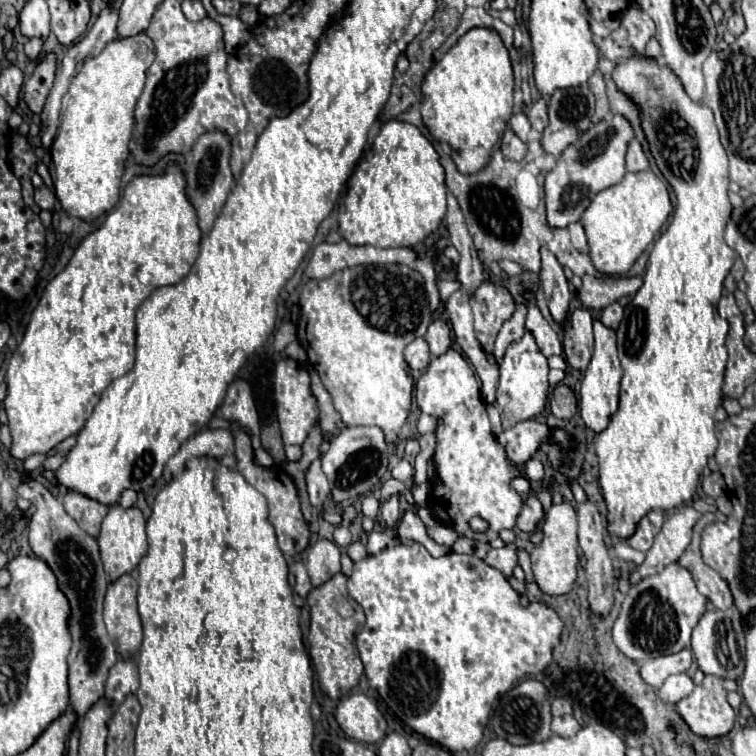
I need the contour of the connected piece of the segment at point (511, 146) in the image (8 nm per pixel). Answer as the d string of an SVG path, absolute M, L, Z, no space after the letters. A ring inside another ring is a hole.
M508 128L502 136L502 144L500 144L500 150L504 152L506 158L510 160L522 160L524 154L526 154L526 144Z

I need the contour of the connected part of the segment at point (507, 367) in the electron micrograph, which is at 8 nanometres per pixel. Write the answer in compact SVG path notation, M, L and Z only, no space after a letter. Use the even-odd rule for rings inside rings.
M530 330L518 342L510 342L506 354L500 362L500 382L496 392L496 404L502 414L502 428L510 428L522 420L530 420L544 410L548 398L548 360L536 346L536 340Z

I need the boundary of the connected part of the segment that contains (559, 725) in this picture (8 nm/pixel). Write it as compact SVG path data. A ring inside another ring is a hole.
M562 716L562 718L554 718L552 720L552 732L558 734L558 736L568 738L568 736L576 734L578 730L580 730L580 724L576 722L574 716Z

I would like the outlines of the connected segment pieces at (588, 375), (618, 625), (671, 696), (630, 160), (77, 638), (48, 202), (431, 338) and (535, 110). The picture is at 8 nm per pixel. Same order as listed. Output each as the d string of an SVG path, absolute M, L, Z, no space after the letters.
M598 318L594 320L594 352L592 360L584 372L582 388L580 388L580 414L588 428L594 432L604 430L608 426L608 418L616 412L618 406L618 388L620 388L622 368L616 352L616 332L608 326L604 326Z
M672 562L662 572L642 578L628 590L612 628L614 644L632 660L680 652L690 644L690 634L706 612L706 606L708 598L698 592L692 574L678 562Z
M674 674L670 678L666 678L666 682L660 688L660 698L664 702L678 702L680 698L686 698L688 694L692 694L694 690L694 682L688 674Z
M632 140L628 146L628 154L626 154L626 168L628 172L640 172L640 170L648 170L650 162L640 146L638 140Z
M20 482L16 488L18 496L28 498L36 506L36 514L30 518L30 548L38 558L44 558L54 570L60 590L70 600L70 632L72 632L72 650L68 656L68 684L70 684L70 706L78 716L84 716L86 710L104 694L104 682L108 670L114 666L118 654L106 634L102 620L102 600L106 594L106 574L102 570L98 542L86 534L74 518L66 514L60 500L50 494L40 482Z
M46 186L36 188L36 192L34 192L34 200L36 200L36 204L38 204L42 210L52 210L54 204L56 204L54 194L52 194Z
M434 320L430 326L428 326L428 332L426 332L426 342L430 346L430 354L436 356L436 354L444 354L444 350L450 348L450 328L444 320Z
M538 98L538 100L528 108L526 116L528 116L528 120L530 120L530 126L532 126L534 130L542 132L544 126L548 124L548 114L546 114L546 102L544 102L544 98Z

